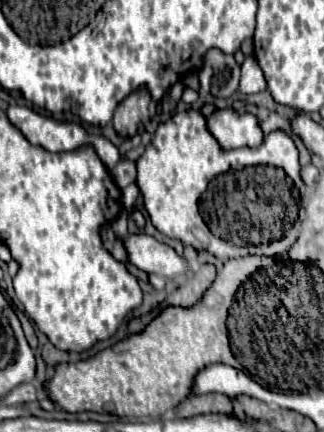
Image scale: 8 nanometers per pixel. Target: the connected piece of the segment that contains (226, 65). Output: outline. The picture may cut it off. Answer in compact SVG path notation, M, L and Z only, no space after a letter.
M209 49L199 71L201 91L213 97L231 97L239 87L239 63L221 49Z

